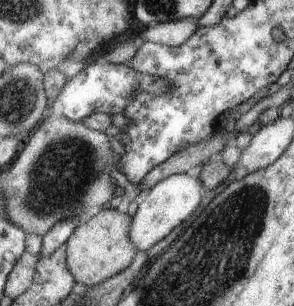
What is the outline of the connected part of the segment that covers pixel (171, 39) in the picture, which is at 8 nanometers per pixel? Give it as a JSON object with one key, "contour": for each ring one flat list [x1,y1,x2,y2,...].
{"contour":[[194,18,174,20,166,23,159,23,154,28,147,28,141,36,145,40,167,45,168,47,178,47,187,42,194,32,199,28,197,20]]}

